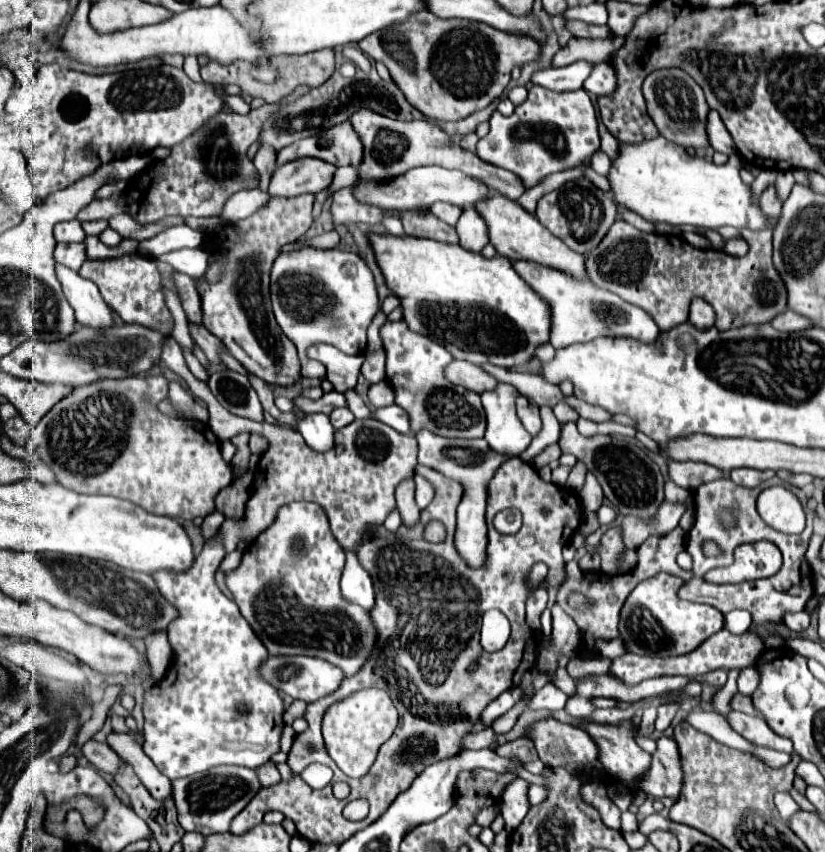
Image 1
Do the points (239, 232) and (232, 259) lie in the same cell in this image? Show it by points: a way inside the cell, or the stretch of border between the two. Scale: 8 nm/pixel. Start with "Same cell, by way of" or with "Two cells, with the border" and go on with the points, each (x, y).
Same cell, by way of (239, 246)

